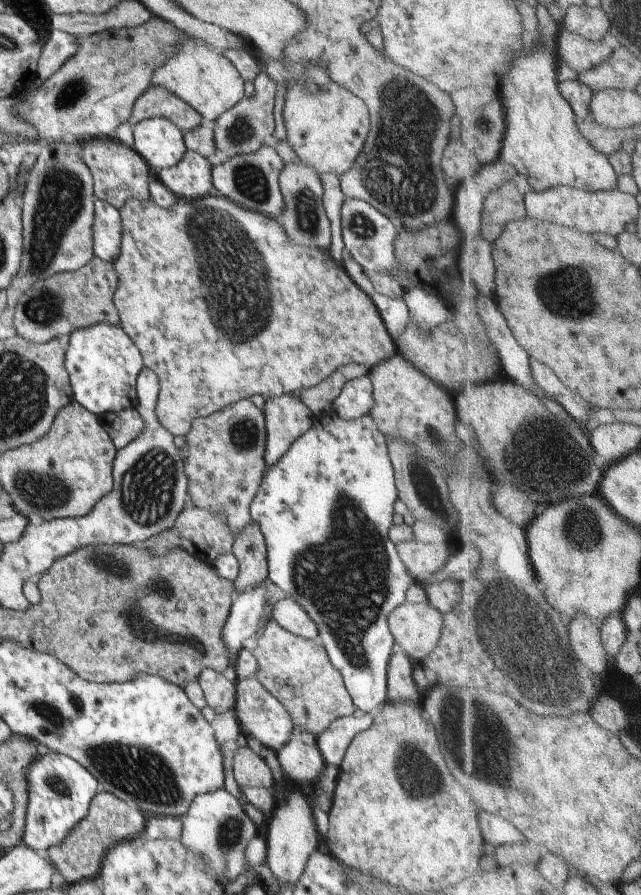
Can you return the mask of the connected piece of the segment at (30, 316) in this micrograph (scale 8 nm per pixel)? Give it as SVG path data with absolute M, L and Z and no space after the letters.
M95 256L76 271L55 273L44 281L35 282L16 300L12 312L15 336L32 343L46 343L55 337L68 336L73 329L93 323L117 325L118 314L112 301L116 284L112 263Z

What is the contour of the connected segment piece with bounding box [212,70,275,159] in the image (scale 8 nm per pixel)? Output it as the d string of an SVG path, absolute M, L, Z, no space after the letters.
M264 70L254 78L254 89L251 96L243 96L231 108L220 114L214 120L212 141L219 154L230 159L237 155L246 155L259 150L263 144L269 144L275 130L275 122L271 114L275 83L264 73Z

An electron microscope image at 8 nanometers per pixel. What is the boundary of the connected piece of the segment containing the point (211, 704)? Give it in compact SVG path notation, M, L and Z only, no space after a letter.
M202 668L196 676L196 682L203 692L206 705L215 712L233 709L234 684L222 673L212 668Z

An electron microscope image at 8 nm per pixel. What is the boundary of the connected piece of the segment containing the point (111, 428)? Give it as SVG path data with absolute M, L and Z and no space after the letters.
M135 408L99 414L98 418L116 449L134 441L144 430L144 420Z

